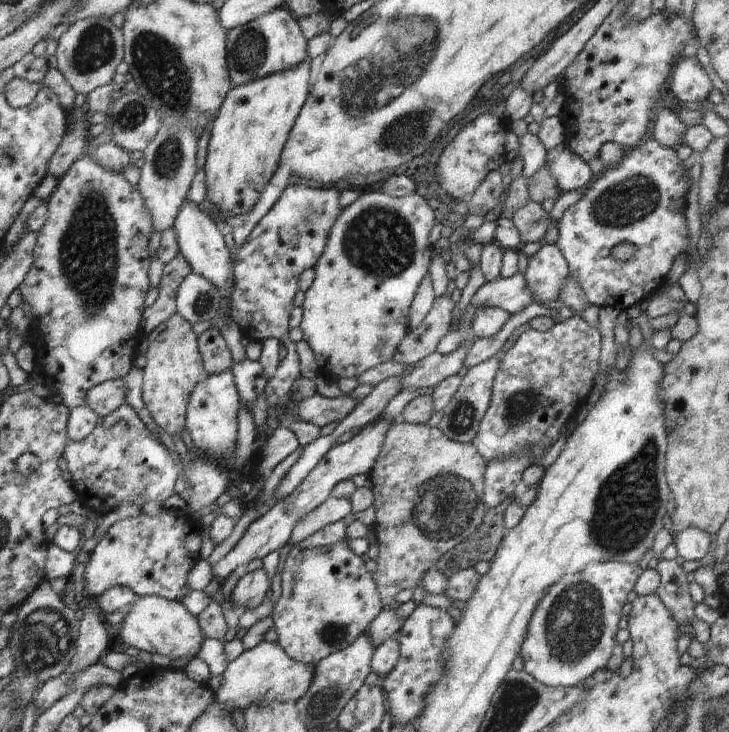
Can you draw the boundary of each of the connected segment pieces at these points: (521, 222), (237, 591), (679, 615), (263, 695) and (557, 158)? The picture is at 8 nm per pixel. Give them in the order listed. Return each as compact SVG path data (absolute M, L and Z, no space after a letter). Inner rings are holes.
M532 200L516 210L510 219L519 232L522 242L537 242L541 245L551 217L542 209L542 205Z
M263 569L246 574L238 580L231 592L233 606L242 606L246 611L257 609L271 588L271 580Z
M661 559L656 568L660 575L657 591L658 598L670 609L675 621L690 622L694 618L694 605L688 590L686 572L675 559Z
M263 641L245 650L235 660L230 661L221 674L222 680L217 688L216 702L223 711L230 713L234 708L240 712L251 707L265 707L286 701L296 702L306 694L315 671L314 665L296 662L276 643Z
M564 143L547 152L546 162L563 193L570 190L585 190L596 177L588 163L574 154Z

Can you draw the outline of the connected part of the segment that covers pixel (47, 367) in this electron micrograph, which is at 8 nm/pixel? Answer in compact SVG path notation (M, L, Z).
M93 156L80 157L58 180L54 192L46 199L48 220L40 229L37 235L37 245L33 252L33 265L28 271L24 282L19 286L23 302L28 302L32 307L33 319L36 321L32 328L29 340L35 348L35 370L46 374L52 378L52 386L56 390L51 390L53 394L61 398L61 403L69 409L81 407L85 404L86 395L90 388L100 383L112 380L123 379L133 367L132 358L136 354L138 345L144 340L141 330L141 322L145 309L144 299L148 289L151 287L148 280L148 268L150 268L151 257L148 253L148 240L153 230L151 216L145 207L142 195L139 193L137 185L130 183L120 173L114 173L110 169L104 168Z

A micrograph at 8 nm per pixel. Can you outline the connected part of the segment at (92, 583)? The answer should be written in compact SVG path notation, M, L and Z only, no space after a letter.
M186 512L160 513L153 517L140 514L115 522L90 553L83 573L84 589L81 595L91 595L97 599L110 587L121 586L139 597L156 595L179 601L186 596L191 590L187 576L201 558L202 548L202 524L195 523Z

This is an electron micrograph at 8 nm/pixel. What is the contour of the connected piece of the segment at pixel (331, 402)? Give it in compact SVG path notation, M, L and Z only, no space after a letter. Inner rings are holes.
M316 393L312 397L301 400L297 413L305 420L322 428L326 424L342 422L357 407L360 401L352 395L325 397Z

